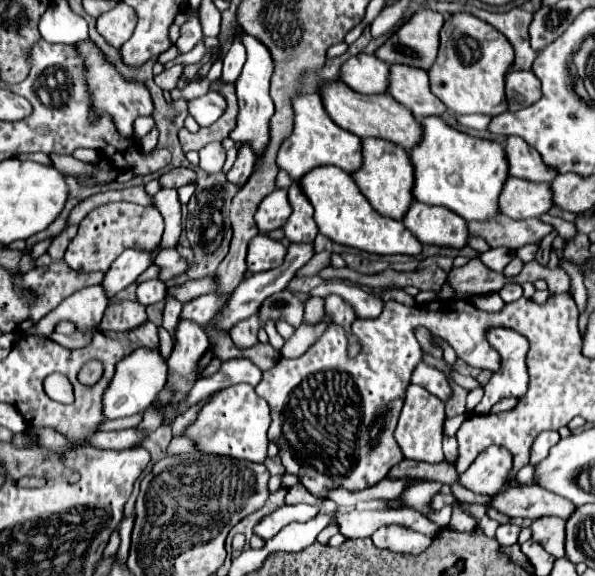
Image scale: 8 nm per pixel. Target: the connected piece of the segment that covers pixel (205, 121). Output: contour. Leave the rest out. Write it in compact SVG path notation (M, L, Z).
M209 91L203 97L189 101L189 113L201 127L209 127L225 113L225 99L217 91Z

